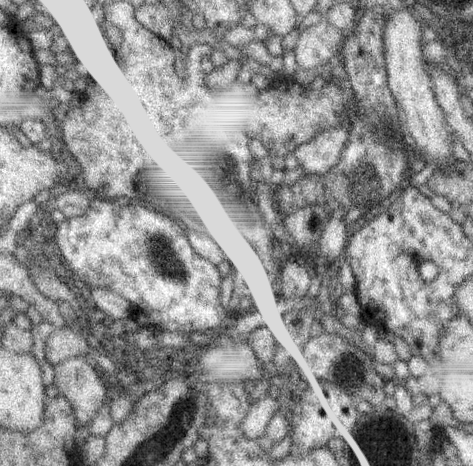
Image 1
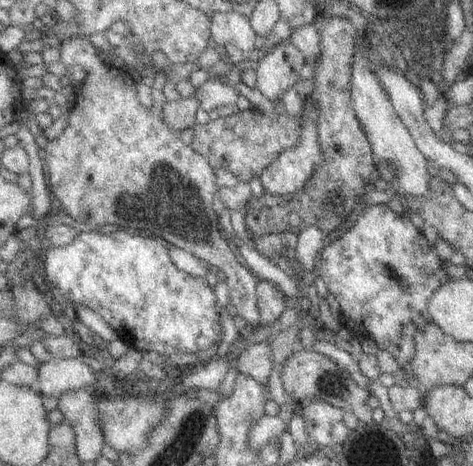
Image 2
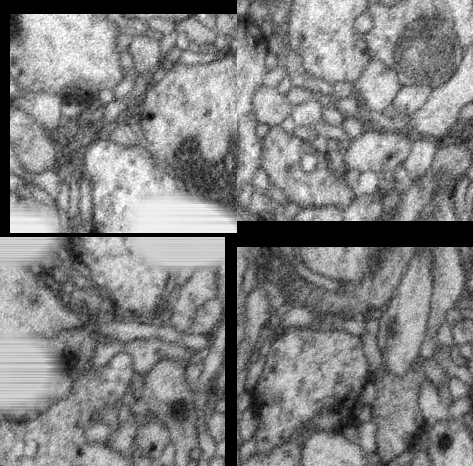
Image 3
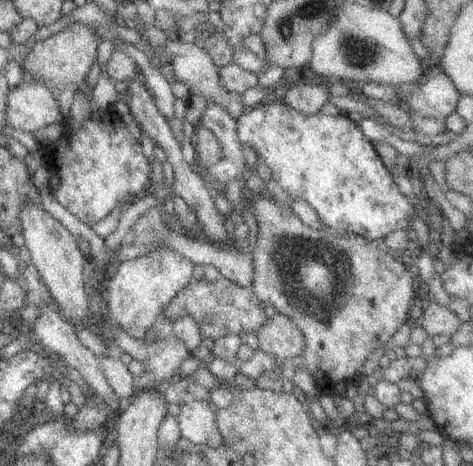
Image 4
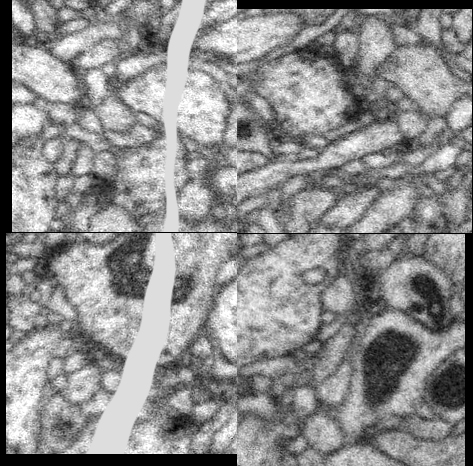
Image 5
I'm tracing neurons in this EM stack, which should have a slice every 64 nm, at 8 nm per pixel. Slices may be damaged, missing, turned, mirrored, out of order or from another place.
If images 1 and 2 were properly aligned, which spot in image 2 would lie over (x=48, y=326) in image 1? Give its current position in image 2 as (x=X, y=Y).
(x=42, y=355)

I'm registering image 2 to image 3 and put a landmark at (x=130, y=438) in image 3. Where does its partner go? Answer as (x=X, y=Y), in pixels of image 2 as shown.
(x=310, y=432)

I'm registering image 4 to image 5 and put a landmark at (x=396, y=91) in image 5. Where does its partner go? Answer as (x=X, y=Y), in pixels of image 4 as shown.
(x=84, y=81)

